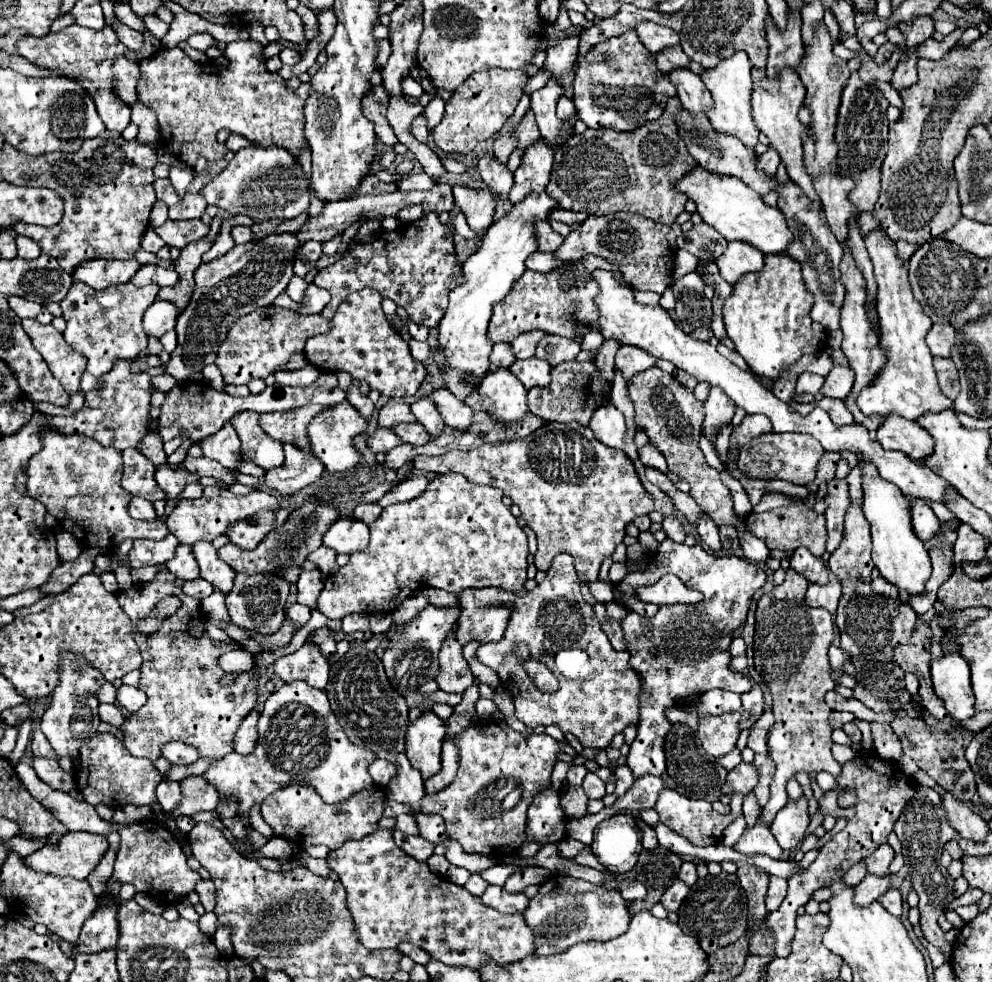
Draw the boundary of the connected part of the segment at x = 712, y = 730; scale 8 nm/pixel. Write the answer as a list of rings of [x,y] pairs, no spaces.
[[[736,711],[736,713],[724,713],[718,717],[700,717],[700,727],[696,737],[700,739],[704,751],[712,757],[722,757],[730,753],[736,747],[740,729],[738,721],[750,717],[750,713]]]

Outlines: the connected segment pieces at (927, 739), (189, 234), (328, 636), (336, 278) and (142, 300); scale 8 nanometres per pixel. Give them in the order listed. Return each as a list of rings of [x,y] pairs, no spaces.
[[[905,705],[898,711],[898,717],[890,723],[892,731],[902,741],[902,749],[908,757],[916,761],[920,769],[924,769],[940,787],[954,793],[960,801],[968,803],[976,793],[974,773],[964,757],[964,737],[960,727],[952,725],[950,721],[936,721],[922,706]]]
[[[168,219],[162,227],[156,227],[154,231],[164,239],[166,245],[184,249],[188,243],[200,241],[208,233],[208,227],[200,219],[192,219],[192,221],[170,221]]]
[[[318,629],[316,633],[314,633],[314,643],[322,649],[322,653],[326,655],[326,657],[330,657],[334,651],[336,651],[336,643],[334,643],[334,639],[332,639],[332,631],[330,629]]]
[[[438,213],[422,215],[410,225],[380,233],[378,239],[370,243],[352,243],[344,257],[314,277],[314,283],[332,295],[332,301],[322,311],[328,319],[350,293],[370,287],[402,307],[412,323],[428,329],[438,327],[448,307],[448,291],[460,285],[460,281],[464,281],[464,275],[456,257],[452,229],[440,223]]]
[[[78,281],[72,283],[66,299],[60,301],[60,307],[68,323],[64,339],[68,341],[68,345],[72,345],[72,349],[88,357],[88,367],[80,383],[82,393],[98,389],[100,377],[112,369],[114,361],[136,359],[138,353],[148,345],[146,333],[142,329],[142,315],[156,301],[158,291],[160,291],[158,285],[136,287],[132,283],[122,283],[112,285],[104,291],[96,291],[84,283]]]

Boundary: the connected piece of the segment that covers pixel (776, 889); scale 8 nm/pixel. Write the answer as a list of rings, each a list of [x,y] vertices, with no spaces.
[[[770,877],[770,887],[768,887],[768,897],[766,897],[766,909],[776,911],[780,907],[780,901],[784,901],[788,889],[788,881],[782,877]]]

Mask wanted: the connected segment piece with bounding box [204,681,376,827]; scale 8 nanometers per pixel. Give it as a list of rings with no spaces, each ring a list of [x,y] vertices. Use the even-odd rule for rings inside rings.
[[[304,681],[286,683],[266,699],[258,721],[258,733],[260,737],[254,753],[246,757],[234,757],[234,753],[228,753],[204,773],[208,783],[218,789],[220,797],[238,799],[240,817],[246,827],[250,827],[248,809],[290,783],[314,787],[326,803],[340,803],[374,785],[368,765],[376,755],[370,749],[354,745],[346,737],[330,709],[326,693],[306,685]]]

